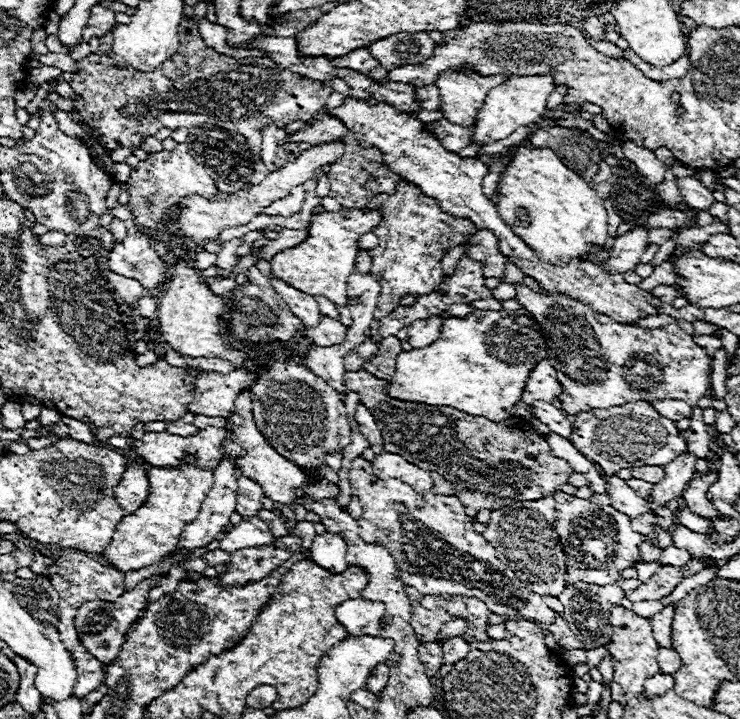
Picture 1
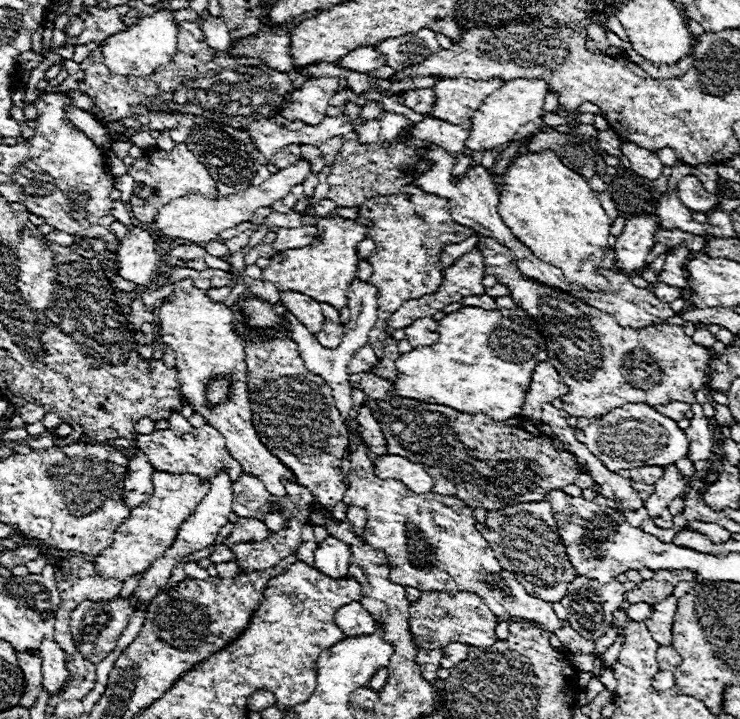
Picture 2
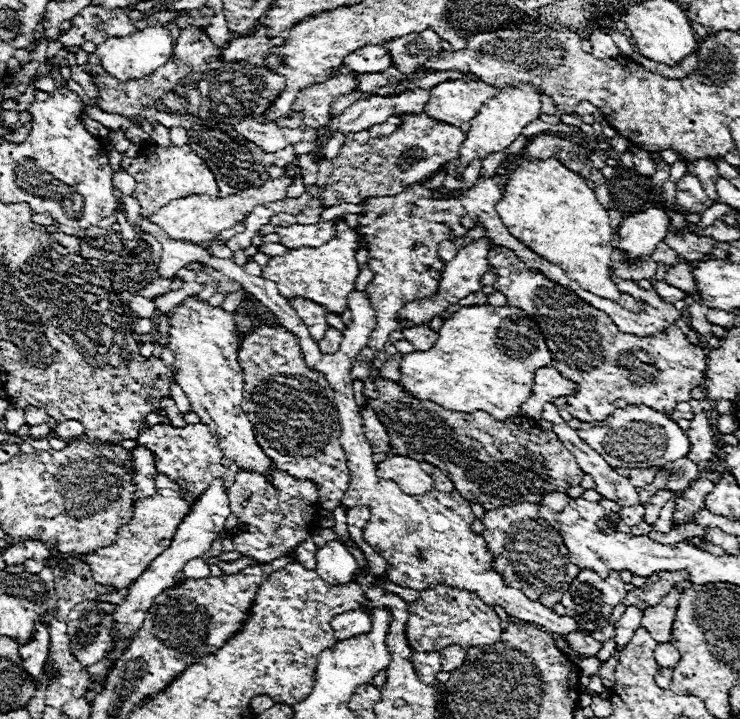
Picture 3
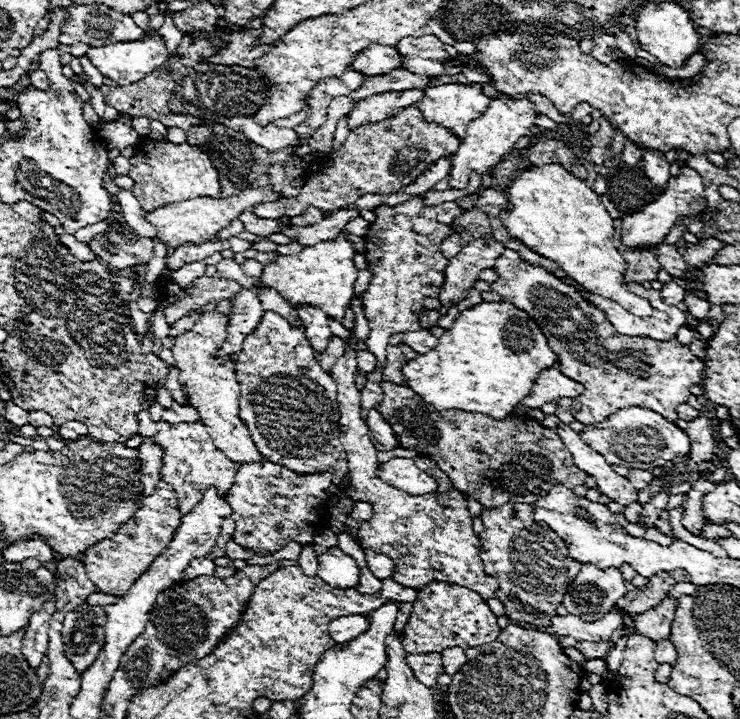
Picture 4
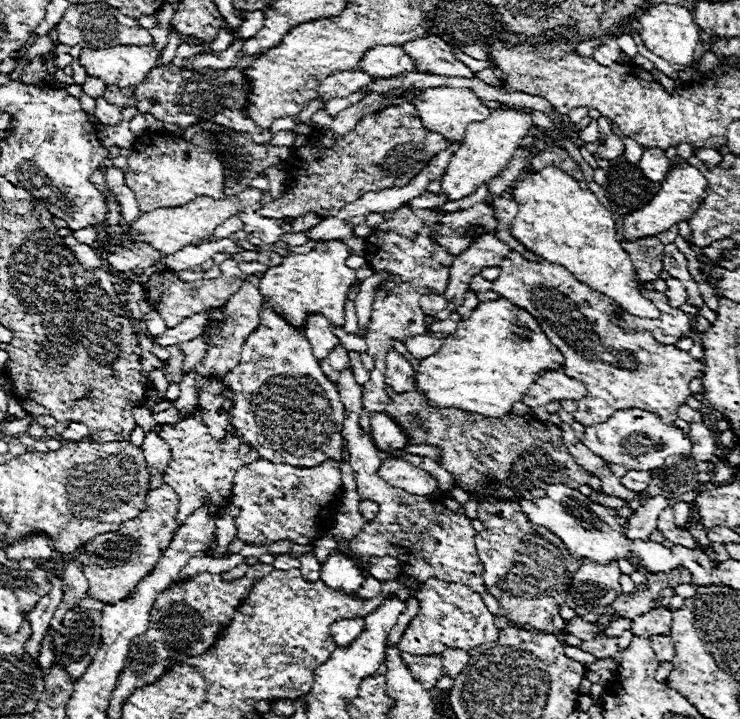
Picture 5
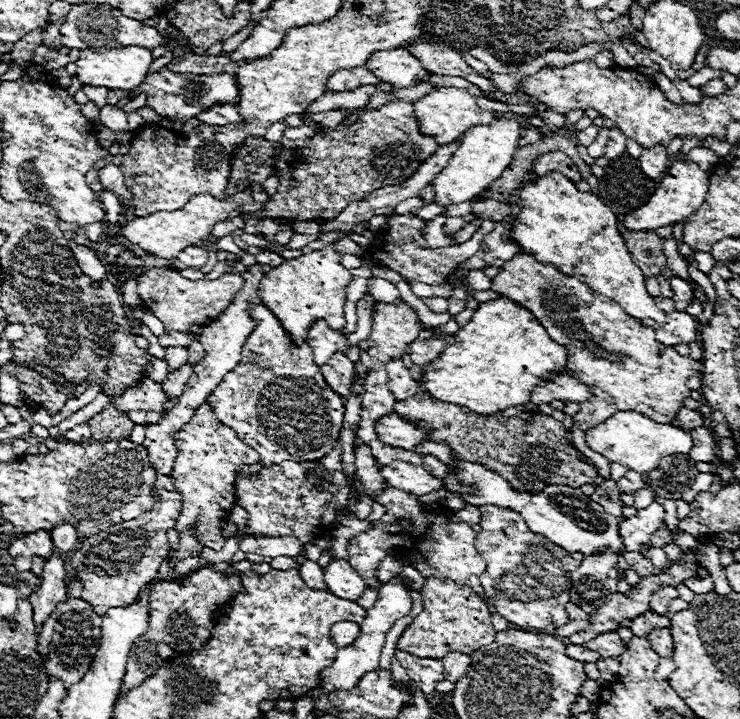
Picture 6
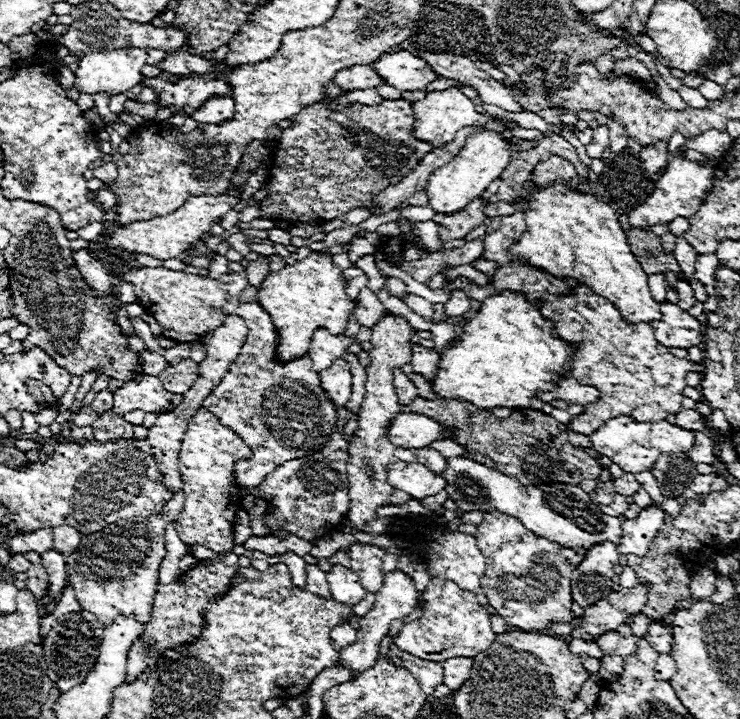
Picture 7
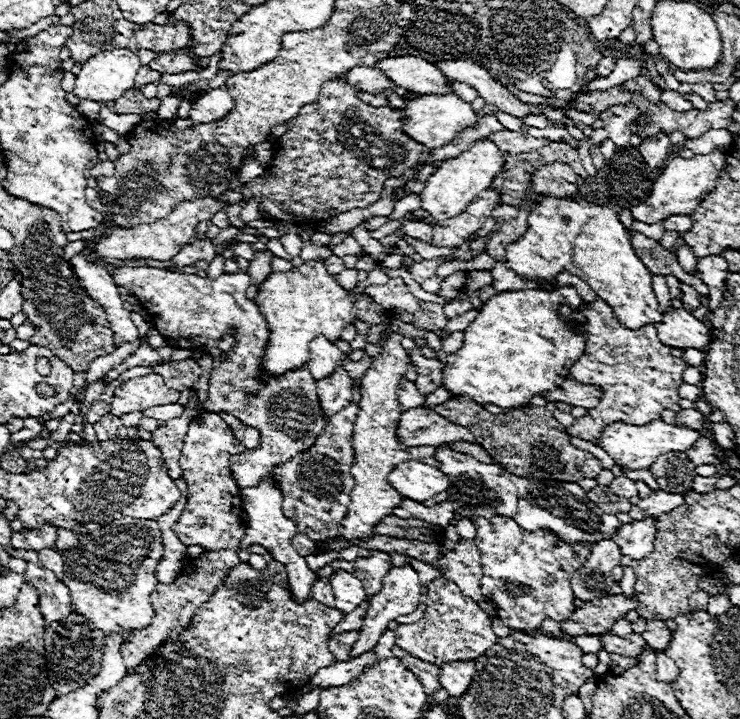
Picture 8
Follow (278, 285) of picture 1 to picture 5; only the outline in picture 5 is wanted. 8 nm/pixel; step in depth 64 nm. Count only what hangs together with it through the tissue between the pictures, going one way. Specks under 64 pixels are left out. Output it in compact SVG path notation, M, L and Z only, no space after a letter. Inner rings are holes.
M322 314L308 316L304 336L310 340L312 352L318 360L324 360L340 344L340 340L332 333L330 322Z

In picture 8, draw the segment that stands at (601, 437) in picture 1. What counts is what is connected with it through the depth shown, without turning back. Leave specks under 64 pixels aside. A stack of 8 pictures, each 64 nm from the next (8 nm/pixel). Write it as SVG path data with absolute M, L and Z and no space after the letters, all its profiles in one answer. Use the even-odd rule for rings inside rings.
M652 420L644 426L628 426L628 424L612 424L604 430L602 438L598 440L598 446L610 456L614 458L616 464L626 466L630 470L648 470L652 466L652 462L656 460L656 456L666 454L666 452L686 452L688 448L694 446L694 440L698 440L702 434L696 430L690 430L686 426L670 426L664 420Z

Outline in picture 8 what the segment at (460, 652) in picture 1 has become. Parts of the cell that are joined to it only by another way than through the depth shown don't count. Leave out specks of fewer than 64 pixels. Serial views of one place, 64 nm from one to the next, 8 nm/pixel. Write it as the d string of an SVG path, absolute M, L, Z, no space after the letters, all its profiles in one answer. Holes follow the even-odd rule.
M474 660L442 664L440 686L442 686L452 698L460 698L460 696L470 688L470 682L472 682L474 672L476 672L476 662L474 662Z

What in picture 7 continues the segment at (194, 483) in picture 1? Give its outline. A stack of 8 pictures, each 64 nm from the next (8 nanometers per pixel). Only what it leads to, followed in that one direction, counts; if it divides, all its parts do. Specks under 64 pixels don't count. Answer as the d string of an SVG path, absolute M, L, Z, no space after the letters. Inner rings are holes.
M182 490L174 494L174 498L164 506L164 510L158 516L150 516L146 520L118 520L110 526L106 526L100 532L94 534L84 534L82 542L78 544L78 548L70 554L66 554L66 572L68 572L68 584L74 590L74 596L78 600L78 604L82 606L82 610L92 612L96 616L96 620L106 626L112 624L118 616L130 616L134 614L134 618L140 624L148 624L150 616L152 616L152 596L154 590L158 586L158 568L160 562L166 556L166 548L164 548L164 526L168 522L174 522L178 512L184 506L185 496Z

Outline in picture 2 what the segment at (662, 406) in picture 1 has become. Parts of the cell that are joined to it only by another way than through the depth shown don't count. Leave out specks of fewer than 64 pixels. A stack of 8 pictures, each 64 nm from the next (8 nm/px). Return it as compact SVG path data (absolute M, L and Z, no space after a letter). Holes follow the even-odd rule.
M672 402L672 404L668 404L668 406L660 406L658 412L660 412L662 416L668 416L668 418L676 420L676 422L682 420L682 418L690 418L690 416L692 416L690 404L686 404L686 402Z

